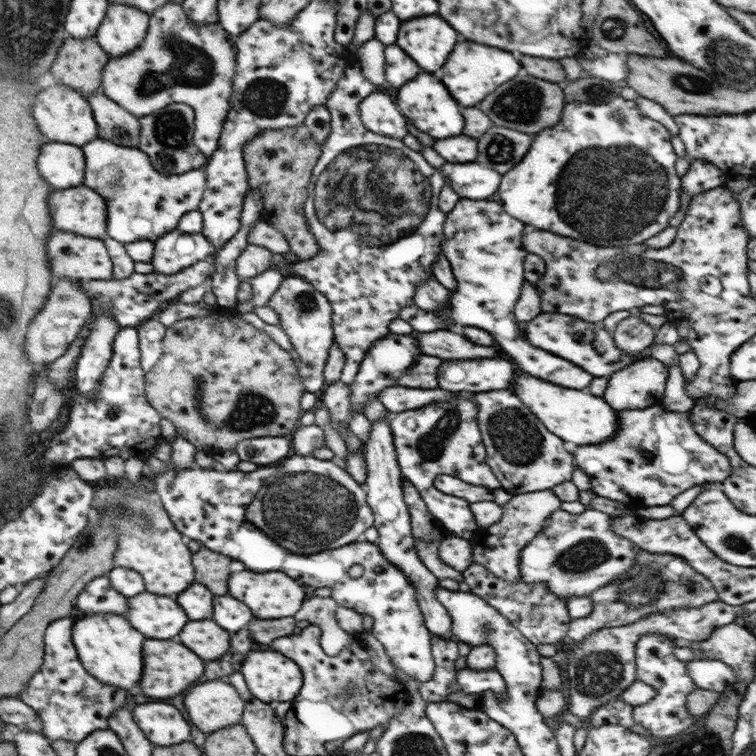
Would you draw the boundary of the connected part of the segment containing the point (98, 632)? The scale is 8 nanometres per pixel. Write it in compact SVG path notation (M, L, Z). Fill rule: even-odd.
M99 612L90 616L75 613L74 617L76 621L72 629L73 643L86 672L104 684L124 690L134 688L142 678L144 636L136 632L126 618L111 612Z

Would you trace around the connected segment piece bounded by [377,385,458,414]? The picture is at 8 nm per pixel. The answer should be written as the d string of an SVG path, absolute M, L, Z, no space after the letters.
M397 385L385 388L380 394L377 394L377 399L384 405L384 408L395 414L412 408L420 408L438 400L448 400L452 396L458 396L458 393L450 394L450 392L446 392L440 387L432 390L422 390L421 388Z

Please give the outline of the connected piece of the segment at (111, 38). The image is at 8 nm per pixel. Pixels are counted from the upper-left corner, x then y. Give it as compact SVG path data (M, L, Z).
M110 2L96 32L96 42L111 57L136 50L149 28L149 14L126 4Z

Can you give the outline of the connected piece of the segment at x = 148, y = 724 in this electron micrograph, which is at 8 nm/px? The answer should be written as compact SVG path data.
M140 704L134 708L134 720L150 742L158 746L180 744L190 736L190 724L170 704Z

